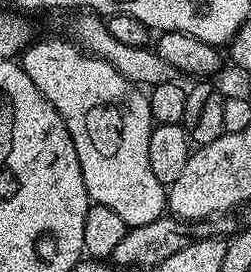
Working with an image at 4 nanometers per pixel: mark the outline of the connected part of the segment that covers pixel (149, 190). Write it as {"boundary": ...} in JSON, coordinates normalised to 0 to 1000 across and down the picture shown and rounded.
{"boundary":[[[251,136],[251,143],[167,143],[155,158],[151,147],[124,154],[120,169],[88,191],[80,228],[96,268],[112,268],[112,283],[127,283],[127,313],[143,313],[143,327],[159,327],[159,342],[175,342],[175,357],[191,357],[191,371],[215,390],[223,415],[239,415],[239,430],[287,504],[287,533],[303,548],[303,577],[319,577],[319,636],[335,651],[335,680],[359,717],[359,743],[414,754],[426,768],[450,768],[502,816],[506,838],[526,838],[542,827],[590,827],[590,813],[633,805],[669,761],[665,691],[622,658],[618,636],[598,643],[502,643],[502,316],[514,313],[514,298],[494,283],[478,283],[478,268],[462,268],[462,254],[446,254],[446,239],[430,239],[430,224],[390,217],[378,202],[347,202],[323,173],[299,165],[263,136]]]}

